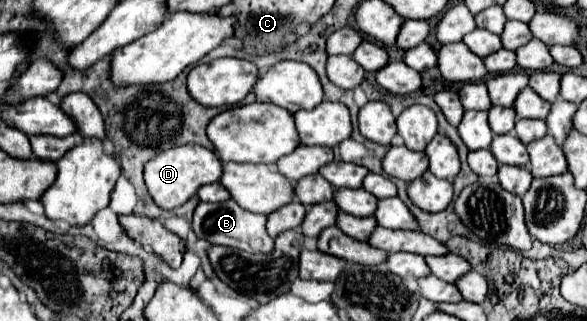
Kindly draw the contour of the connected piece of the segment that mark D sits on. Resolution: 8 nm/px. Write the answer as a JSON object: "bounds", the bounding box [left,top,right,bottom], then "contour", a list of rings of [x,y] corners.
{"bounds":[144,145,222,209],"contour":[[[182,145],[182,147],[172,147],[168,151],[158,153],[154,159],[150,159],[144,167],[144,181],[148,187],[148,193],[156,201],[158,207],[162,209],[176,209],[184,205],[196,191],[206,185],[218,181],[222,175],[222,163],[216,157],[214,151],[202,147],[202,145]]]}

